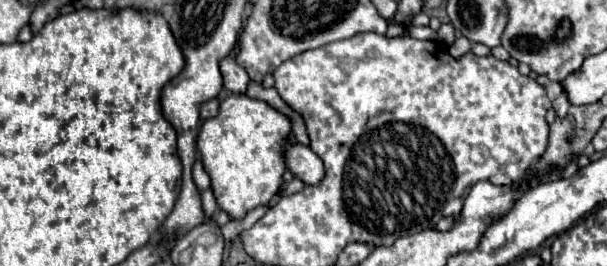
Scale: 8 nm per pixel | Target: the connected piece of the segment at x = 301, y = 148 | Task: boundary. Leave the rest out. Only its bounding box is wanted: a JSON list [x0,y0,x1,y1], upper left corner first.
[284,142,324,184]

